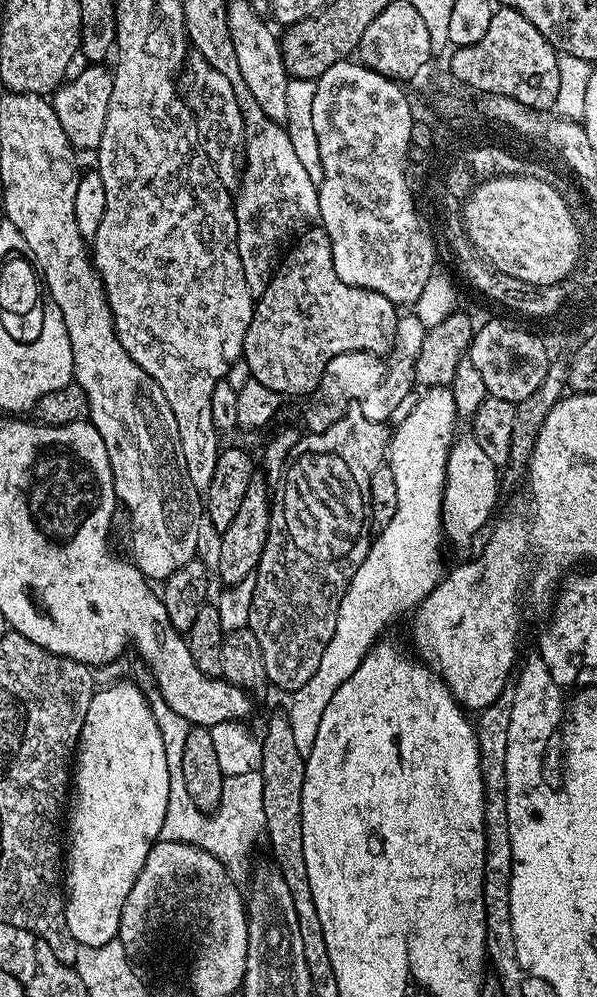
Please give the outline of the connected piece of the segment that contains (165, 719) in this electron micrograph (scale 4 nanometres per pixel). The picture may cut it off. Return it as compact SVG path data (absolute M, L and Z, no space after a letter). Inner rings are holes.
M155 682L143 685L142 691L148 698L148 705L154 714L154 722L158 722L158 730L161 731L162 746L166 746L166 764L170 769L170 797L167 802L166 818L163 819L160 839L166 841L178 841L181 844L194 845L204 849L223 866L234 878L241 878L248 868L248 856L255 846L258 838L265 835L265 812L262 810L262 786L264 779L260 771L249 772L241 776L225 777L228 788L224 790L220 816L212 820L202 820L202 816L196 812L188 796L184 794L182 783L184 777L178 774L178 767L182 767L183 743L186 742L186 734L189 723L182 714L174 714L170 706L166 706L166 698L158 690Z

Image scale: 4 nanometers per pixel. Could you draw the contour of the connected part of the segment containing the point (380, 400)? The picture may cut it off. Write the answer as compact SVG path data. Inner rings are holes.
M401 315L396 322L395 354L381 358L371 352L347 352L338 354L338 358L330 358L326 370L322 370L318 386L307 397L303 427L308 432L326 430L343 416L349 415L348 404L353 404L356 407L353 409L368 420L391 421L391 416L401 411L400 403L414 389L414 362L418 362L418 354L422 351L425 331L416 315Z

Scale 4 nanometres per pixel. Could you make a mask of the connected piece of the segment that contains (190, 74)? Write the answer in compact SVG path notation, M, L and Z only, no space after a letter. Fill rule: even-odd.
M192 54L183 64L184 73L179 73L178 87L192 117L196 119L198 134L204 142L206 154L212 159L222 186L230 190L239 189L240 181L244 178L244 126L238 97L234 94L229 79L218 70L212 69L206 58Z

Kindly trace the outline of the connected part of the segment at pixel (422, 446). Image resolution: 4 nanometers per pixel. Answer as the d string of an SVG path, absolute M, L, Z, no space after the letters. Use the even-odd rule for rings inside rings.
M451 387L430 388L424 397L403 413L401 422L390 436L386 462L394 470L394 487L398 490L398 506L390 526L375 533L370 550L358 566L342 602L338 606L338 622L334 626L334 638L326 642L318 670L310 682L291 693L292 700L286 707L290 730L294 730L294 743L298 754L307 757L314 750L314 738L318 738L318 726L330 698L338 688L362 666L372 645L381 639L380 631L396 617L396 564L412 564L412 548L442 548L446 537L442 523L444 489L448 451L457 439L456 420L458 413Z

